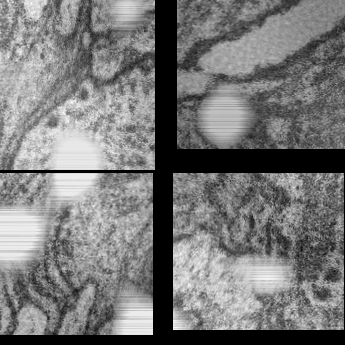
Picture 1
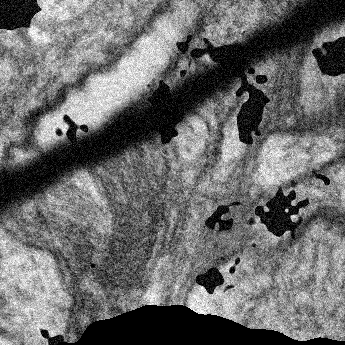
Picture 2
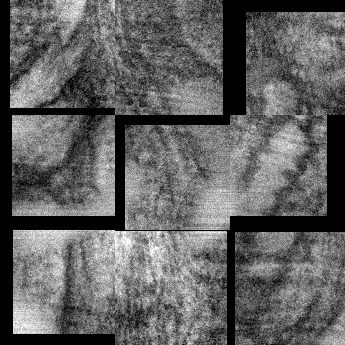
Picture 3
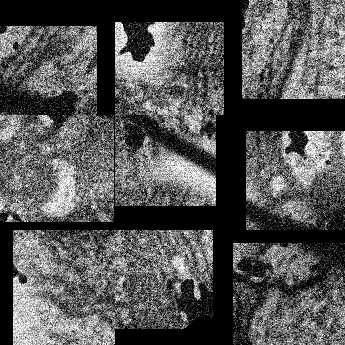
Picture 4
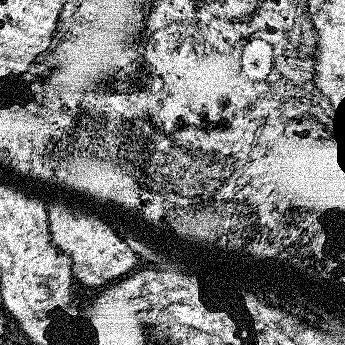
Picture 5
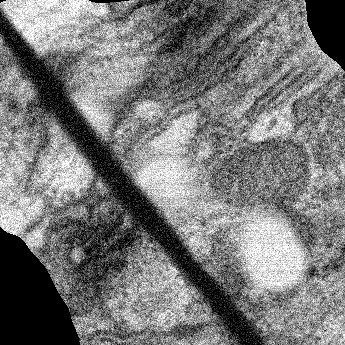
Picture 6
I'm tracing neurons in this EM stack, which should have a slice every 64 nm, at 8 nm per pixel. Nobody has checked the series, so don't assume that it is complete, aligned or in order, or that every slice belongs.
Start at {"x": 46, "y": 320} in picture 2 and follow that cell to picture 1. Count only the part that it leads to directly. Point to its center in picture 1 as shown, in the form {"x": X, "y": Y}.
{"x": 185, "y": 276}

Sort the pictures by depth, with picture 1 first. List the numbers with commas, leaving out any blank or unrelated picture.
1, 2, 3, 4, 5, 6

